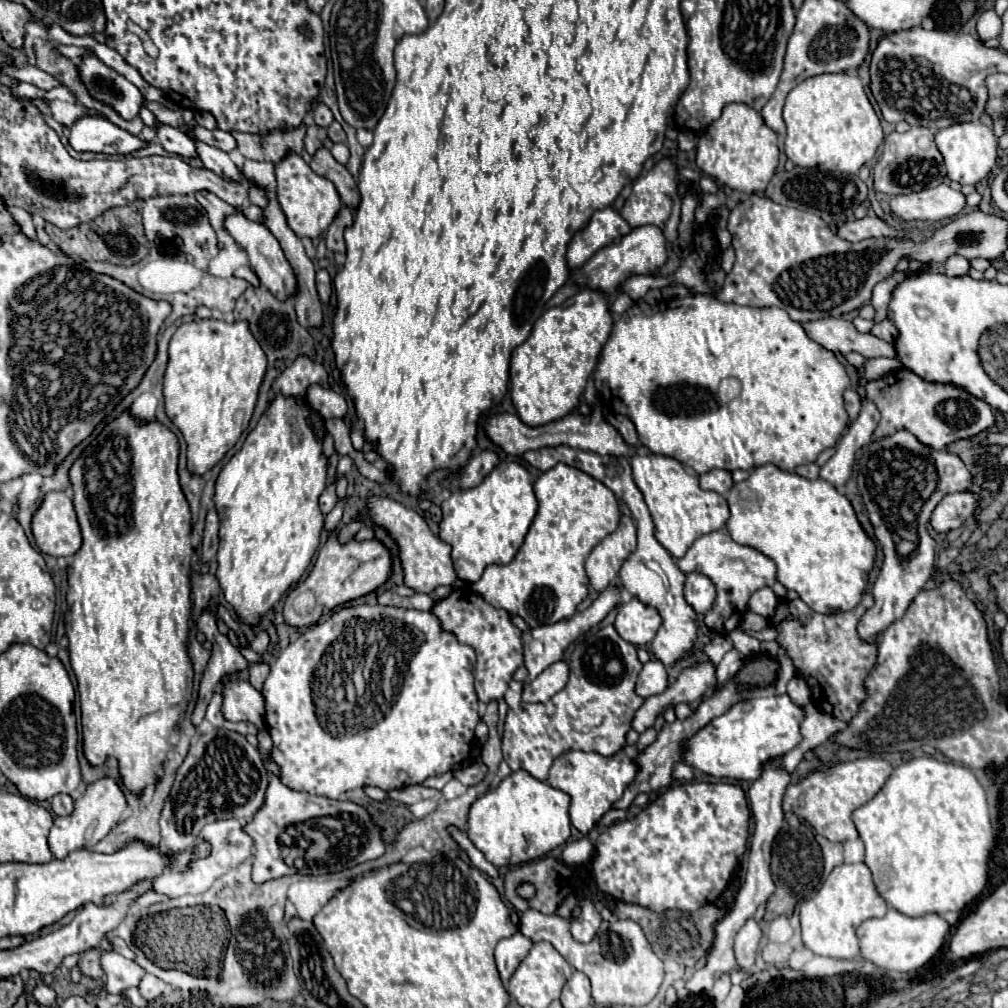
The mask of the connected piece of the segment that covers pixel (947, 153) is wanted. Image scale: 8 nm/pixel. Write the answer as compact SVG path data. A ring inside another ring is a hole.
M983 122L953 124L953 126L943 128L941 132L937 132L935 140L937 140L939 152L945 158L947 178L951 182L959 182L961 186L963 184L977 186L981 180L987 178L987 174L991 172L991 168L997 162L997 136Z

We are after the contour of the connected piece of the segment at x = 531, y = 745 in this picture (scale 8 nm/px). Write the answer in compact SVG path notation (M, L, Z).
M613 626L601 628L597 634L585 634L575 642L569 660L569 682L547 702L521 702L517 710L509 710L503 732L503 758L511 770L527 770L533 778L545 780L557 756L565 750L593 750L603 756L619 752L625 734L631 728L635 710L643 698L635 694L635 680L641 670L637 650L621 640Z

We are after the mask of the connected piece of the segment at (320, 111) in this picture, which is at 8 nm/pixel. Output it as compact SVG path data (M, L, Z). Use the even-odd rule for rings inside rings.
M317 102L317 104L313 106L313 120L315 120L317 126L329 128L329 124L333 122L333 114L331 114L331 110L329 110L325 104Z

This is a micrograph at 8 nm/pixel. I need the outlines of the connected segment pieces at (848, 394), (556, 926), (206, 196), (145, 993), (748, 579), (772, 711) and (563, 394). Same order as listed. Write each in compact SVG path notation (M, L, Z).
M849 388L845 390L845 410L849 414L849 420L855 420L859 416L859 410L861 410L861 398L857 394L857 390Z
M527 910L521 914L519 932L527 936L531 942L551 942L555 950L579 972L587 974L591 980L591 994L593 1000L601 1006L645 1006L649 1004L661 982L663 982L663 962L653 954L649 942L639 924L633 920L617 920L617 922L603 922L597 930L595 938L587 944L575 942L571 938L571 918L563 918L557 914L545 916L537 910Z
M199 190L199 192L195 192L195 198L197 198L197 202L205 208L207 216L209 216L209 222L211 222L211 226L213 226L215 230L221 230L221 228L223 228L223 218L225 218L227 214L233 214L233 212L235 212L233 206L229 206L227 202L223 202L219 196L215 196L215 194L211 194L211 192Z
M145 974L143 978L141 978L141 982L139 982L139 992L141 992L141 996L145 998L145 1000L153 1000L153 998L157 998L161 992L163 992L163 982L159 980L159 978L155 978L155 976L151 976L151 974Z
M725 530L705 534L699 540L695 540L695 544L679 560L679 568L685 574L701 572L709 576L715 584L717 600L713 610L705 614L705 624L719 634L727 634L739 626L743 614L747 612L747 602L755 590L775 584L775 562L771 562L771 558L767 558L763 552L751 546L737 544Z
M767 694L737 702L689 740L689 750L683 754L683 760L715 778L753 782L759 778L759 770L763 770L767 758L781 758L801 742L803 718L805 708L795 704L787 694Z
M581 288L563 306L545 310L529 338L511 354L511 398L525 424L541 426L559 420L579 404L611 330L613 318L607 294L601 290Z

